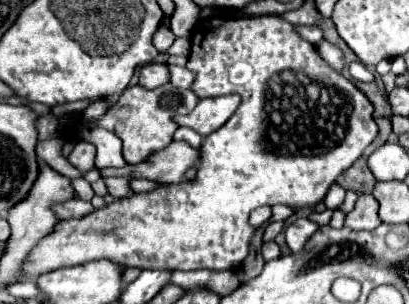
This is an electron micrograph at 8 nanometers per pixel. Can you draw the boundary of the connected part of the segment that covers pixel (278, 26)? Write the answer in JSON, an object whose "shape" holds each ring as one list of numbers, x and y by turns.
{"shape":[[211,16,205,20,199,20,197,26,191,32,191,54,189,54,189,62,187,68,191,72,195,72,195,80,191,84,191,90,199,96,199,98,207,98,207,96,221,96,221,94,239,94,241,96,241,104,235,110,235,114,225,122,225,126,221,126,215,134,209,134,201,148,199,148,199,162,197,162,197,176,195,180,181,180,177,184,165,184,165,186,157,186,151,192,141,192,141,194,131,194,123,200,115,200,103,208,93,210,91,214,83,216,83,218,71,218,71,220,59,220,59,224,53,228,51,234,47,234,43,240,39,240,39,244,29,252,27,260,23,262,23,276,27,278,37,278,45,272,57,270,57,268,65,268,65,266,77,266,77,264,85,264,85,262,93,262,93,260,111,260,115,264,121,264,124,267,138,267,141,269,154,270,195,270,195,268,213,268,213,270,237,270,239,264,243,262,243,258,247,256,249,250,249,238,253,236,255,228,251,228,247,224,249,212,259,208,259,206,273,206,273,204,285,204,285,206,315,206,317,202,323,200,323,196,327,194,329,186,363,154,363,150,377,138,379,128,373,120,373,106,371,102,365,98,363,92,359,92,353,82,335,72,333,68,327,66,327,62,317,54,315,46,305,42,295,30,293,24,281,20,279,16,257,16,257,18,219,18,219,16]]}

